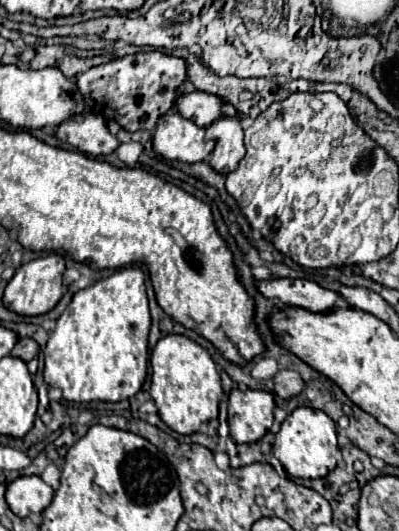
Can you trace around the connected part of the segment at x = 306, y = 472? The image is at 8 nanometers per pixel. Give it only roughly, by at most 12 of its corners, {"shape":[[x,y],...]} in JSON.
{"shape":[[297,407],[273,451],[291,477],[325,477],[337,465],[337,425]]}

